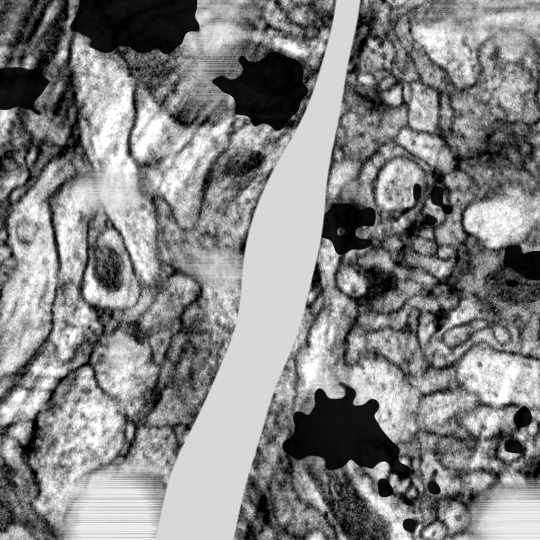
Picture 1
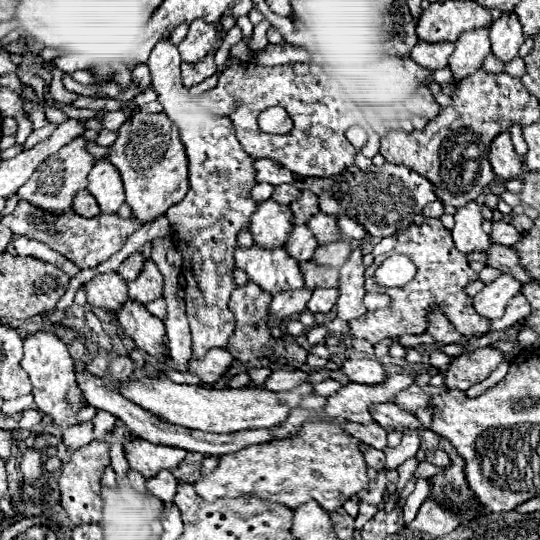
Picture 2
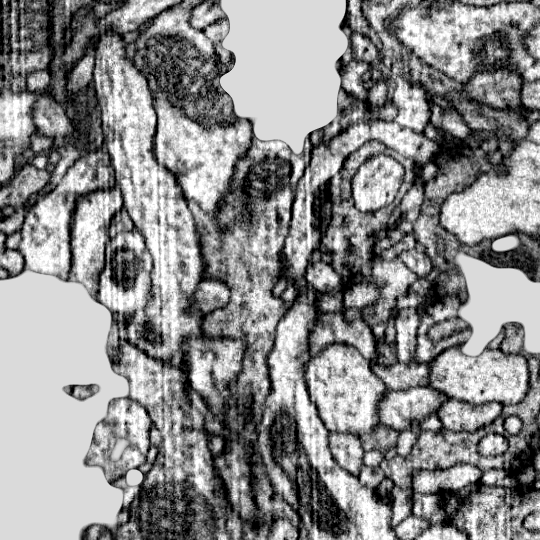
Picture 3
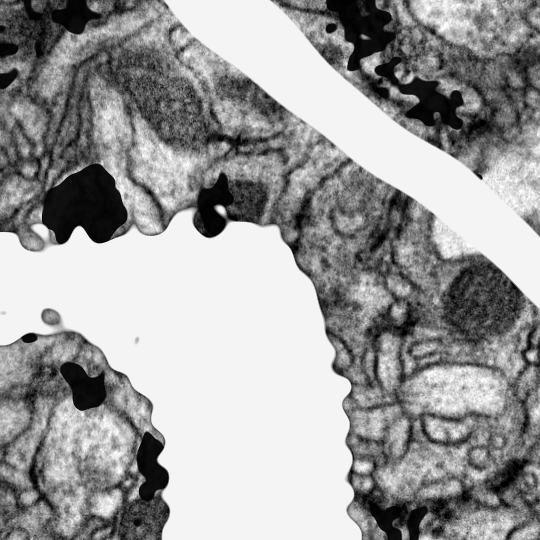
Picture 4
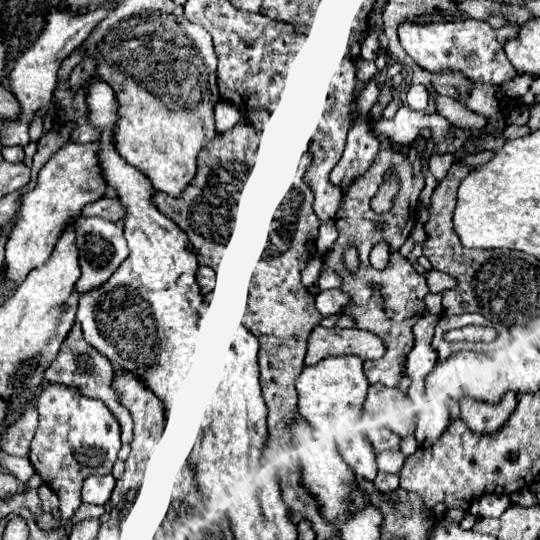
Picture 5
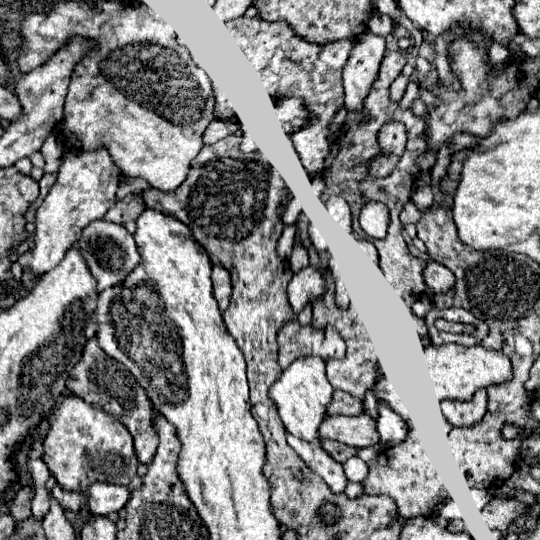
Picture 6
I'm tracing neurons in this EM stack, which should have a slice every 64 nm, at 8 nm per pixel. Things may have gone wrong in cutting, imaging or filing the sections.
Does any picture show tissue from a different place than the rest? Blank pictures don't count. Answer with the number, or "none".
2

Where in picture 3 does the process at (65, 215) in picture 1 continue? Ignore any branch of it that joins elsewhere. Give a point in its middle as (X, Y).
(93, 214)

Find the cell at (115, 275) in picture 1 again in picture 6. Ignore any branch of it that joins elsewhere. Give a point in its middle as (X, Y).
(110, 250)

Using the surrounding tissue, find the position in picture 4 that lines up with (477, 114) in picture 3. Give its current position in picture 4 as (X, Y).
(498, 93)

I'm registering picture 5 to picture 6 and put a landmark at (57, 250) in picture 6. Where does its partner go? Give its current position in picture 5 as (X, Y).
(47, 239)

